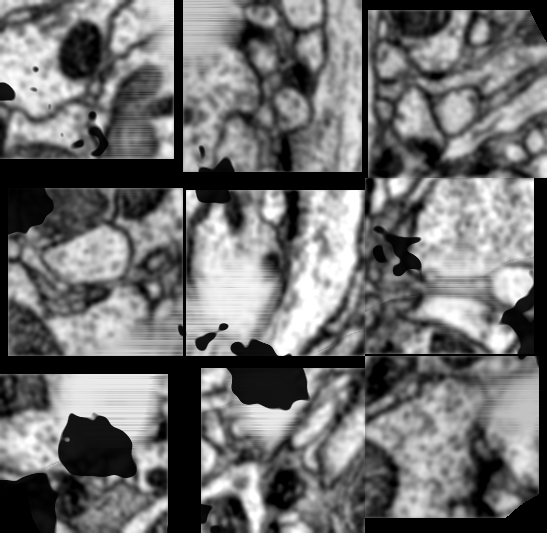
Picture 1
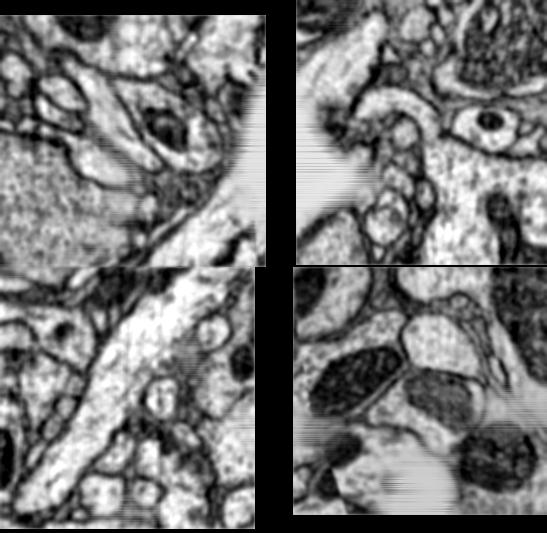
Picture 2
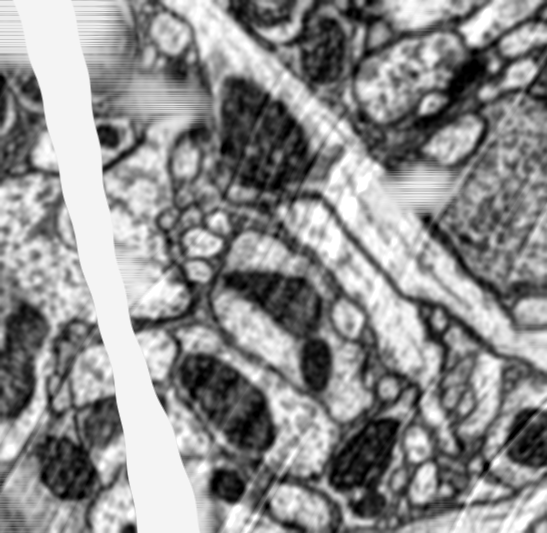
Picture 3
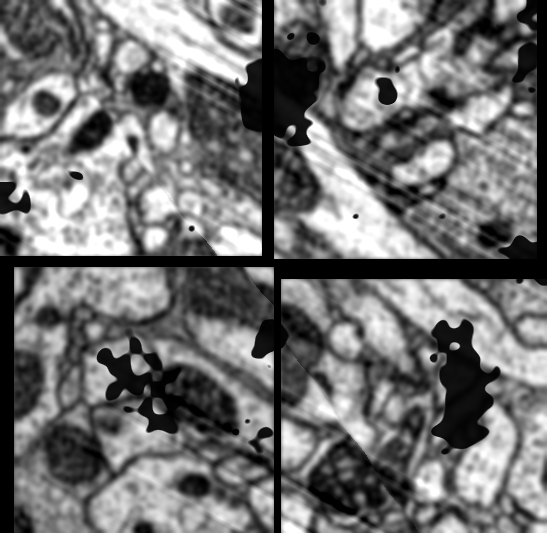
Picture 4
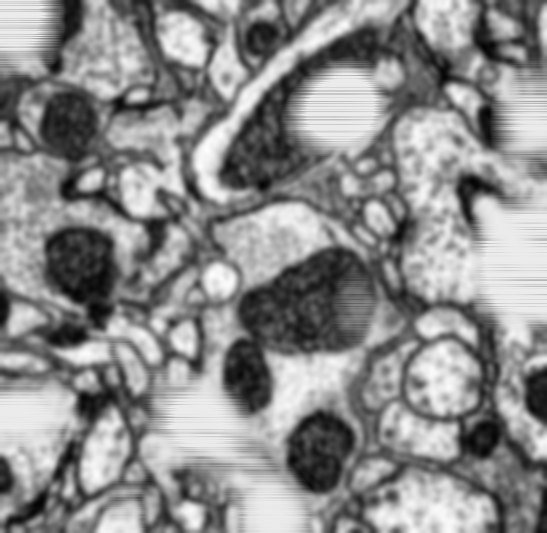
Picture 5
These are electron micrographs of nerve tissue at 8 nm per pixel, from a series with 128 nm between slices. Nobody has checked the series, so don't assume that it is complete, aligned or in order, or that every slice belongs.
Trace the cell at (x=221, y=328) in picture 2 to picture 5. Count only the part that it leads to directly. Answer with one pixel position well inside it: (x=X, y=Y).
(x=220, y=281)

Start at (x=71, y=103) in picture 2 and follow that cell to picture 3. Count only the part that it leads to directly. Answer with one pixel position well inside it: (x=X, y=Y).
(x=532, y=34)

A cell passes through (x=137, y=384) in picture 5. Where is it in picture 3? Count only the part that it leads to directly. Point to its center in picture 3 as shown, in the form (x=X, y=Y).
(x=459, y=345)

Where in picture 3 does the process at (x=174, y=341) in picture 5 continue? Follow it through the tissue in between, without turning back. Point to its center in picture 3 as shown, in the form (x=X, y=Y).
(x=438, y=322)

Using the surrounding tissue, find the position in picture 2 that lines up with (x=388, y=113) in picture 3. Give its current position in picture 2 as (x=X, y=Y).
(x=179, y=154)

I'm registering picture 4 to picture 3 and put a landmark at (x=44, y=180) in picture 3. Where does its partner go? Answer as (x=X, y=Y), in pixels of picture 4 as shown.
(x=24, y=146)

